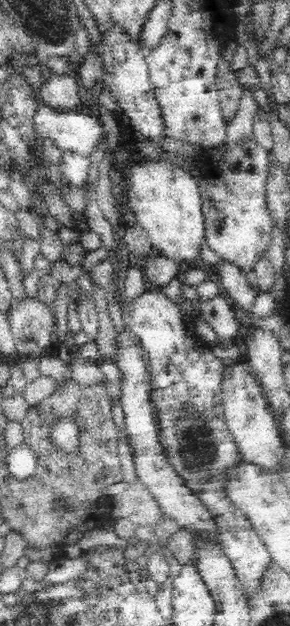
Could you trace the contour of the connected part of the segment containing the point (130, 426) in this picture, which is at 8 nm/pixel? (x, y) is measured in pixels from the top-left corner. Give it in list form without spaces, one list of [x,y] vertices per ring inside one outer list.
[[[124,330],[117,334],[117,366],[123,373],[121,385],[121,405],[125,414],[124,432],[133,450],[133,460],[138,480],[147,485],[152,497],[160,506],[166,517],[173,519],[181,529],[188,530],[201,543],[221,545],[219,526],[216,518],[210,515],[205,505],[185,487],[184,480],[169,467],[169,463],[161,454],[160,443],[157,442],[156,419],[152,414],[152,403],[148,394],[148,371],[144,368],[144,355],[137,346],[138,337]]]

